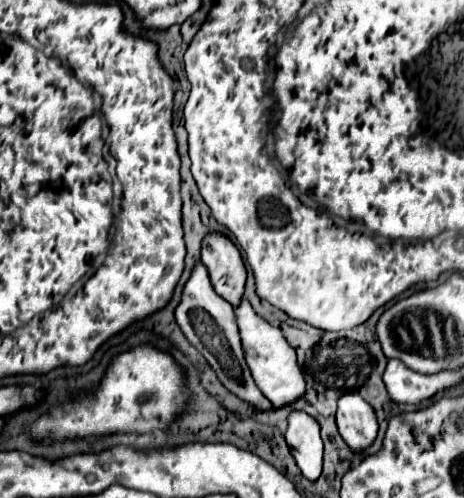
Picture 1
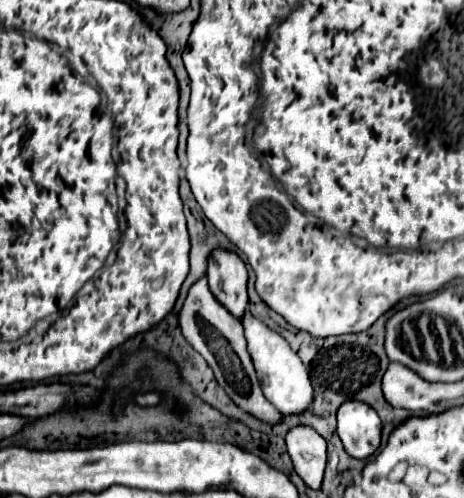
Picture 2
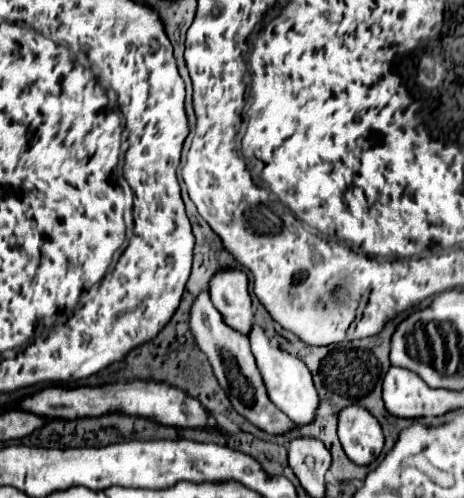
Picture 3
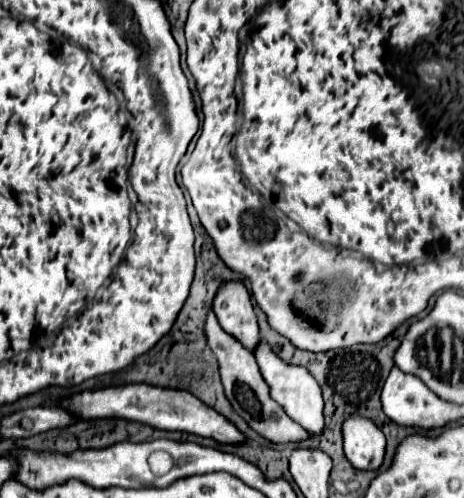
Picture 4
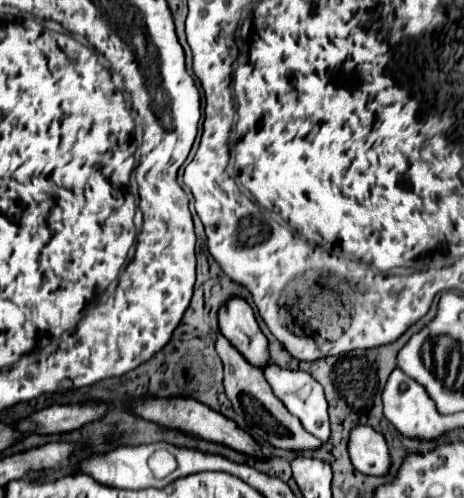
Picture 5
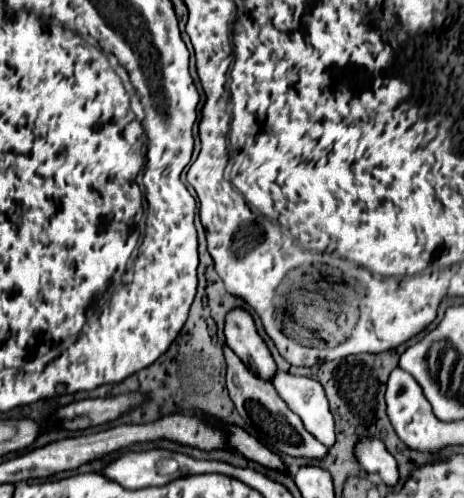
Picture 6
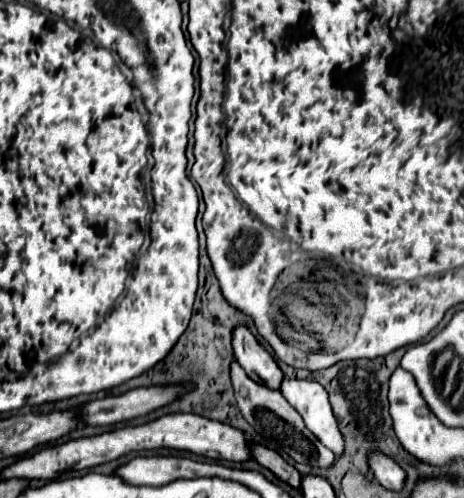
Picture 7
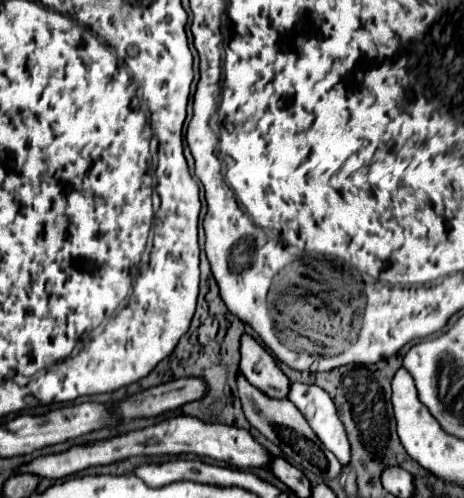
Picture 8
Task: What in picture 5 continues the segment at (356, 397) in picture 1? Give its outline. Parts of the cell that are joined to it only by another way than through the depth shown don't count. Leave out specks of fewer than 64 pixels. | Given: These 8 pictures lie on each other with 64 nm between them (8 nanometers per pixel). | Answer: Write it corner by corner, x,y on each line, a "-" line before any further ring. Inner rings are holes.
356,426
350,432
348,452
352,464
362,474
386,476
390,472
390,454
388,454
386,440
370,426

